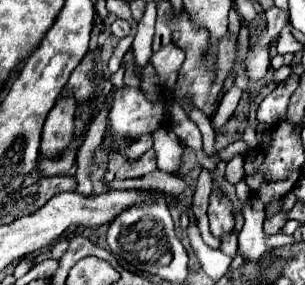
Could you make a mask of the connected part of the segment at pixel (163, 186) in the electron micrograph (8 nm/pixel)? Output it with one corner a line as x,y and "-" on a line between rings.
154,171
144,177
134,177
134,179
122,179
122,181
110,181
110,189
158,189
170,195
180,195
188,185
178,177
170,175
166,171

